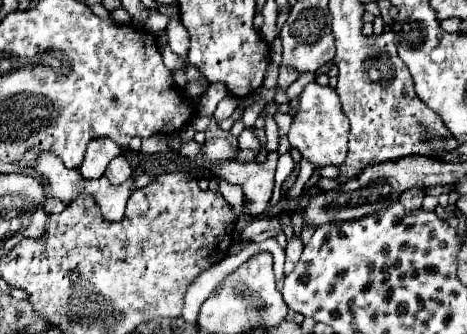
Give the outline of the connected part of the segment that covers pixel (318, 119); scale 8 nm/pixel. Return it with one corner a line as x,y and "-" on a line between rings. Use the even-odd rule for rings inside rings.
310,82
300,94
298,114
288,132
290,144
298,148
300,154
314,166
328,166
328,164
340,166
348,152
348,130
350,124
340,108
338,94
328,86
318,86
316,82

